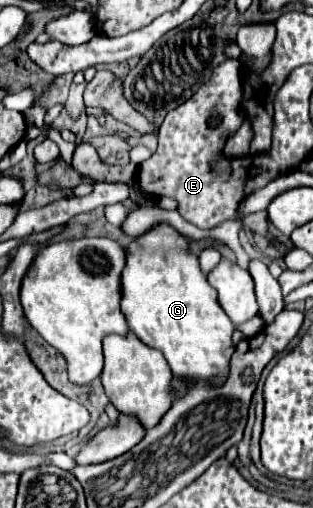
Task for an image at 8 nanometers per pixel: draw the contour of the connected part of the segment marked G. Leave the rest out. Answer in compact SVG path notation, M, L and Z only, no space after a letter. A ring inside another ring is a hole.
M157 223L147 233L133 239L127 249L127 263L121 273L121 309L127 317L129 329L149 347L159 349L165 359L169 361L169 367L175 375L197 383L197 381L211 381L215 385L221 385L229 371L229 359L233 355L233 341L231 335L235 330L240 330L246 338L257 335L265 326L261 317L256 316L241 325L233 325L231 319L221 311L221 305L217 303L217 291L209 285L207 275L199 269L197 255L189 249L187 239L175 231L169 223Z

